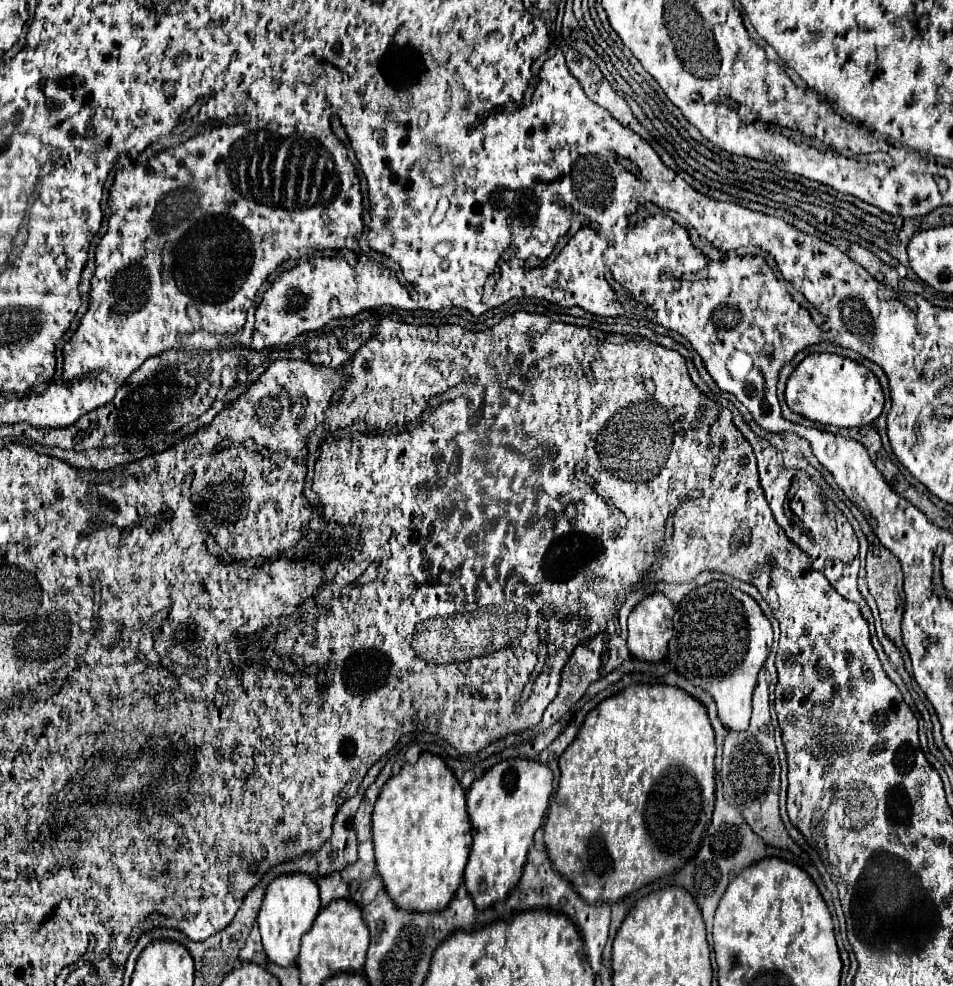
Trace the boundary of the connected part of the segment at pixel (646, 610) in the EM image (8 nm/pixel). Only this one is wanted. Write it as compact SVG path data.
M662 593L644 597L628 617L628 649L648 663L658 663L666 657L668 641L672 637L674 605Z

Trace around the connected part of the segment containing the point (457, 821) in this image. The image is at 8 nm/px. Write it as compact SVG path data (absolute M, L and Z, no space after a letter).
M422 753L414 765L406 763L398 775L390 777L374 805L372 841L376 851L376 867L382 875L384 889L398 909L440 911L450 903L468 863L472 825L466 813L466 791L440 757Z

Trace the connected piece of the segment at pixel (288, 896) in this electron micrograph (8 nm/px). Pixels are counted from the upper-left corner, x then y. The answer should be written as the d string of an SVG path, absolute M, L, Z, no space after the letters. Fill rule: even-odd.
M302 873L276 877L266 889L260 915L258 915L262 945L268 959L272 959L280 967L294 965L300 951L300 939L312 927L318 911L320 911L320 893L312 877Z

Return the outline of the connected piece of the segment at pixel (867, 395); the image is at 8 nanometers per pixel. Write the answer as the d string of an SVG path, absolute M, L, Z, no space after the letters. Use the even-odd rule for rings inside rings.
M836 353L806 355L790 373L784 397L794 413L800 413L822 425L836 427L872 425L884 407L882 387L876 375L864 365Z

